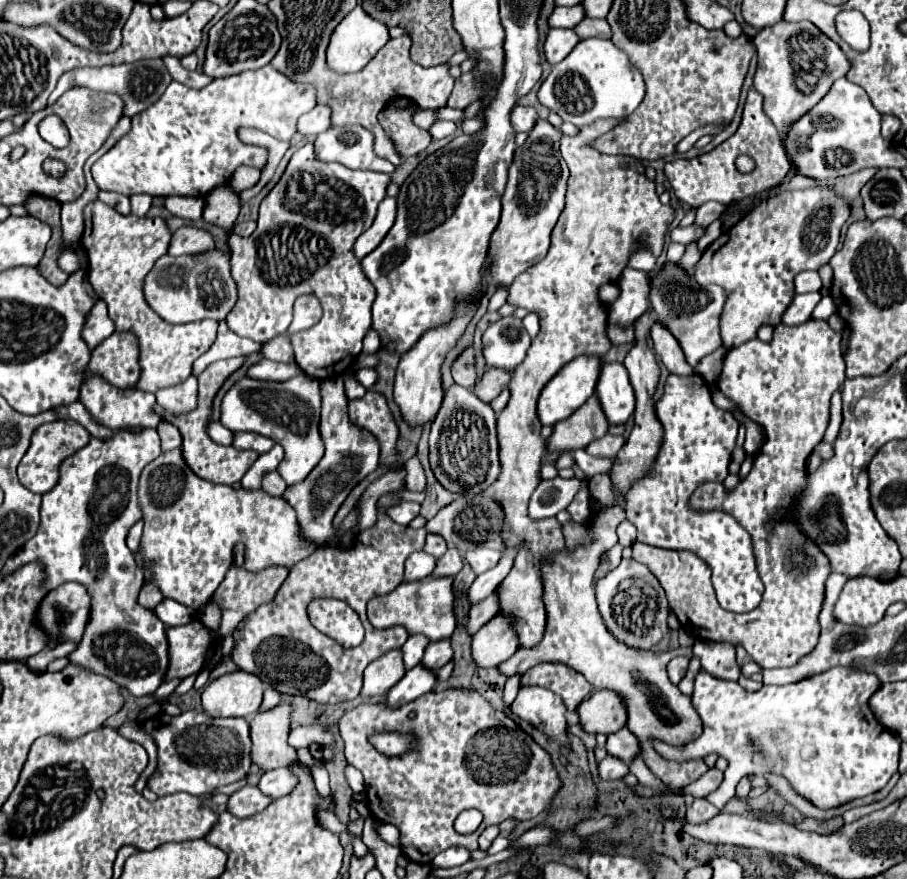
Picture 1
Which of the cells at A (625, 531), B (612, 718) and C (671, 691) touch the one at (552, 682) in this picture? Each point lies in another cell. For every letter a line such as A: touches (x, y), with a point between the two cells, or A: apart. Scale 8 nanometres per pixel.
A: apart
B: touches (584, 699)
C: touches (565, 665)

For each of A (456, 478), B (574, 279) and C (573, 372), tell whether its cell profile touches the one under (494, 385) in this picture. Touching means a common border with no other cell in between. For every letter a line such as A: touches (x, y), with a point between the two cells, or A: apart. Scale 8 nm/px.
A: touches (480, 398)
B: touches (510, 379)
C: apart

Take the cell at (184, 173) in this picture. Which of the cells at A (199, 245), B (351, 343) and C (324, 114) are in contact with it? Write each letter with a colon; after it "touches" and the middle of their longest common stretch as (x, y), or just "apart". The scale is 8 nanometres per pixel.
A: apart
B: touches (213, 188)
C: touches (303, 114)

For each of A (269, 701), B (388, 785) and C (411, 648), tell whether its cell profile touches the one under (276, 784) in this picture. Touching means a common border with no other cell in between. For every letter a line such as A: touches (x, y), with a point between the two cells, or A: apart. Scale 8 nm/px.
A: apart
B: apart
C: apart

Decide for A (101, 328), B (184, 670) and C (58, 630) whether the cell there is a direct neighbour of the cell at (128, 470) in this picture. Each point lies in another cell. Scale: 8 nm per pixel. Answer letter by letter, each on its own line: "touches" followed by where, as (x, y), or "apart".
A: apart
B: touches (168, 653)
C: touches (90, 596)

